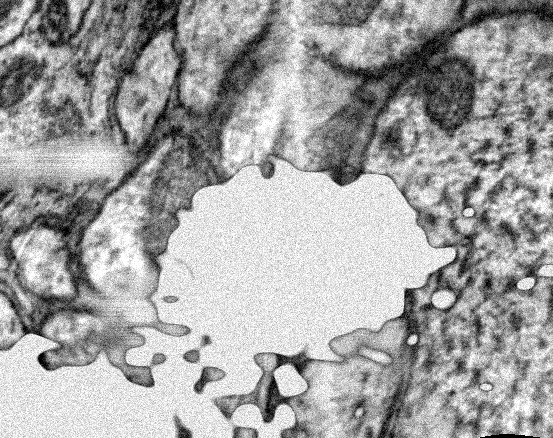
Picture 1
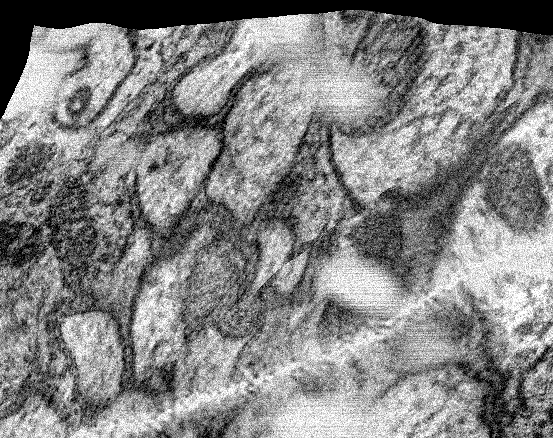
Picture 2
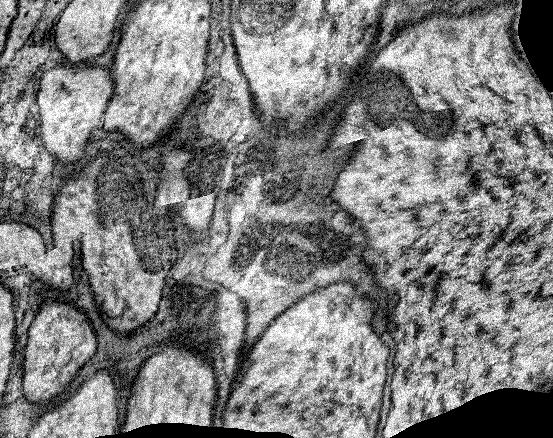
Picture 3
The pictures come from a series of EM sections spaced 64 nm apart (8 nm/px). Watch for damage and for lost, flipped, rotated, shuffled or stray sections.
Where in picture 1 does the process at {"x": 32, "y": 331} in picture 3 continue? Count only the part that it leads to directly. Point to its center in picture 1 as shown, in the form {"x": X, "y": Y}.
{"x": 84, "y": 349}

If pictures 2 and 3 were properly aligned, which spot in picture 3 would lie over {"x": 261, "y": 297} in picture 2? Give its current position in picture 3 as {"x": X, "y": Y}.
{"x": 173, "y": 225}

